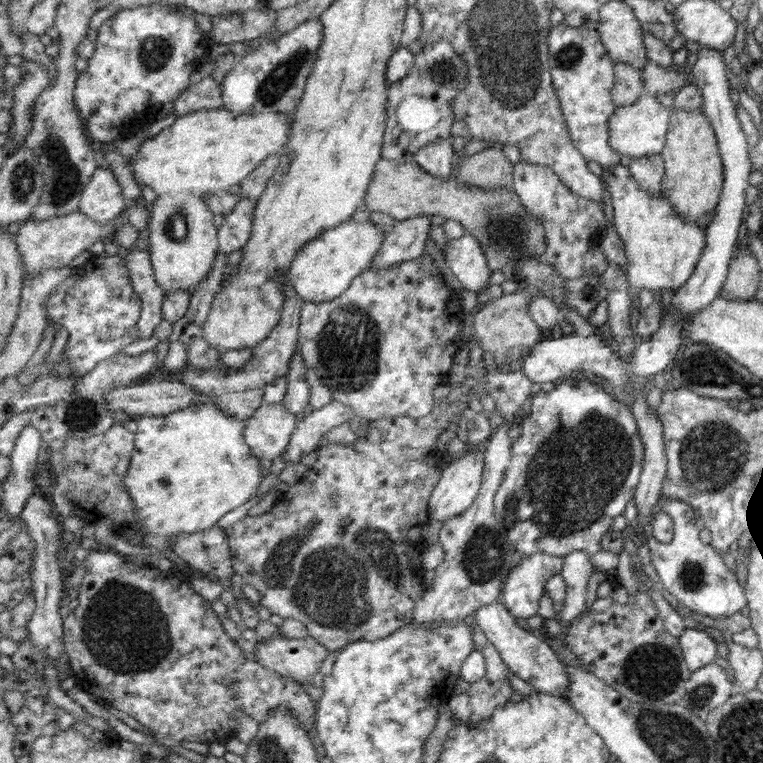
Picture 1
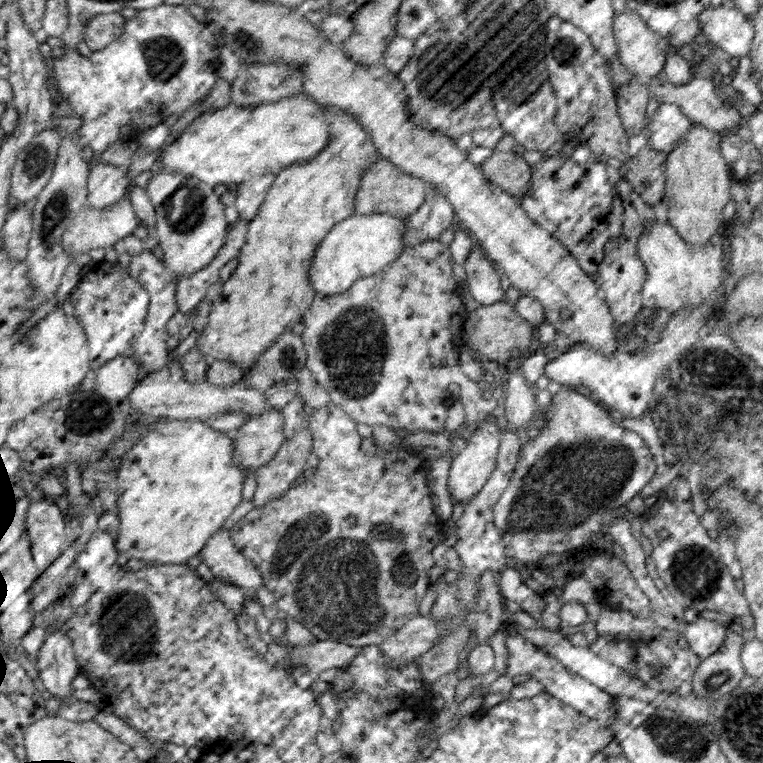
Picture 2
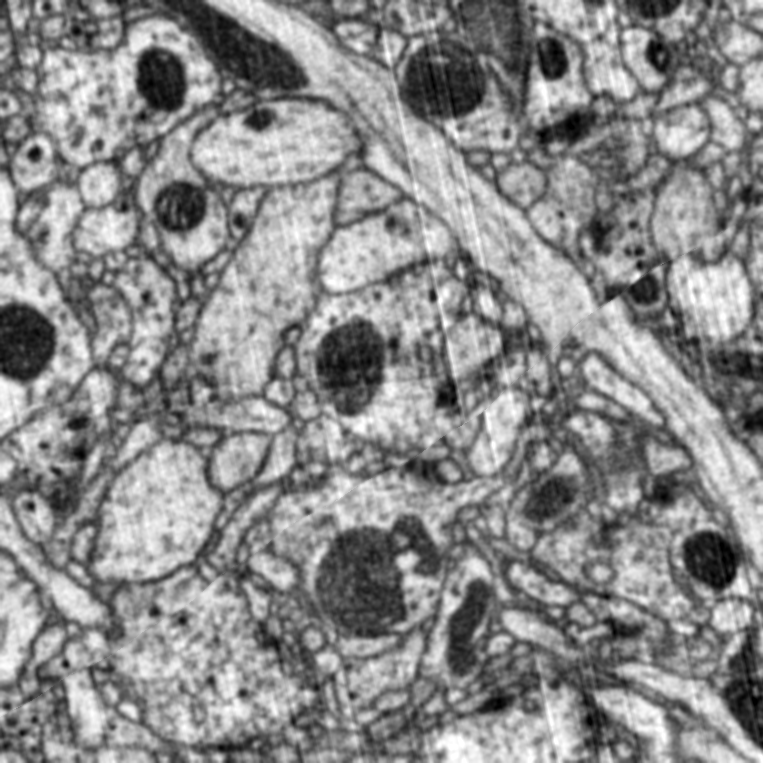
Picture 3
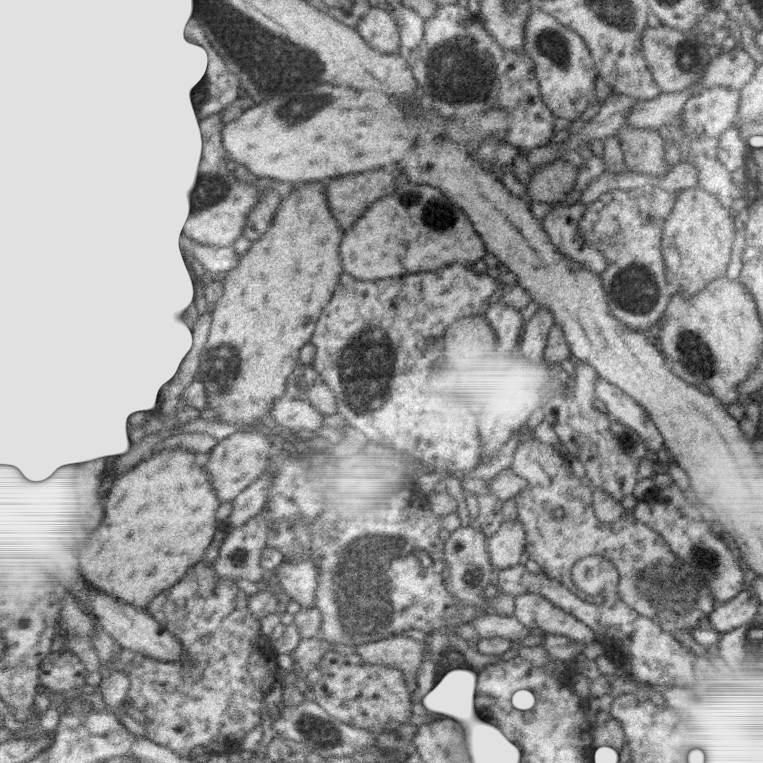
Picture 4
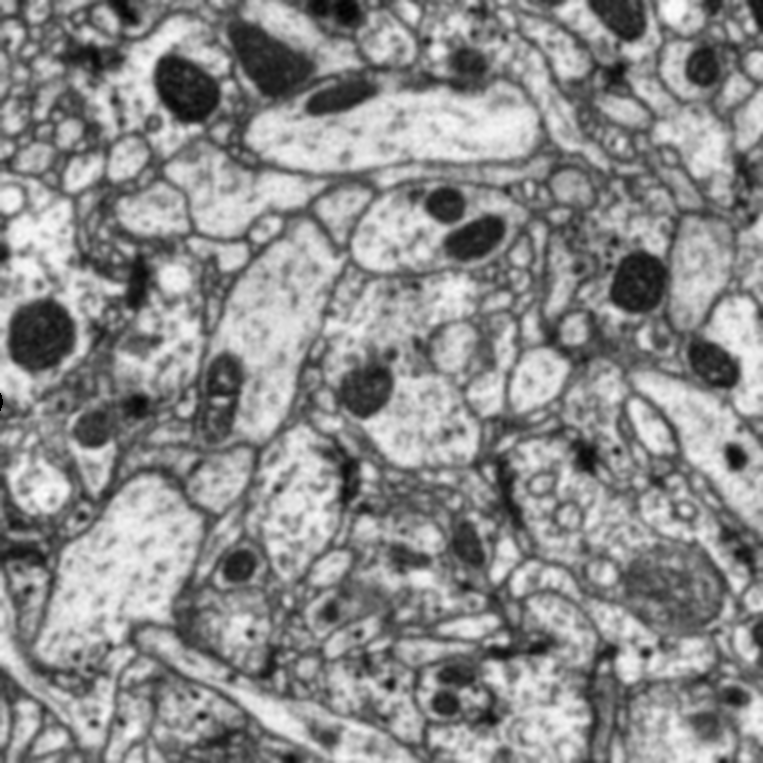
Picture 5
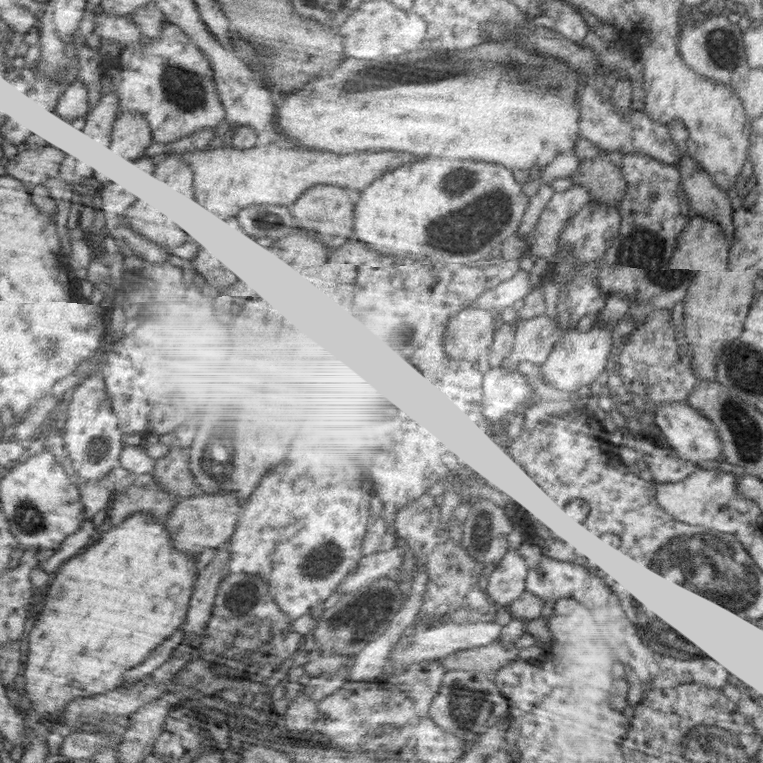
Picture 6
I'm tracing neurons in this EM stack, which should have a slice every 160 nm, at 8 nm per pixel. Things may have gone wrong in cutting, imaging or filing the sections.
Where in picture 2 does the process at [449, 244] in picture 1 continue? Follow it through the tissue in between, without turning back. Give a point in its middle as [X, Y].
[485, 285]

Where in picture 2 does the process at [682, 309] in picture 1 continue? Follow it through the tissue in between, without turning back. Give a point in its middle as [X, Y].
[625, 382]

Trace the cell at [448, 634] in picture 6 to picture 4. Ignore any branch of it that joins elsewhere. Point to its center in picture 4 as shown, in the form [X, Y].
[492, 625]

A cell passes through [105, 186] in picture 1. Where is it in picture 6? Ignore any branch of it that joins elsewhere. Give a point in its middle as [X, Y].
[132, 135]

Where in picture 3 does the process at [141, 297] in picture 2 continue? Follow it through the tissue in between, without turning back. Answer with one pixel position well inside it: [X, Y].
[114, 317]

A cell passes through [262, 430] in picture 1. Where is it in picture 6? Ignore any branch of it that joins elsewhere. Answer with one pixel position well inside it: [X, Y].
[212, 520]

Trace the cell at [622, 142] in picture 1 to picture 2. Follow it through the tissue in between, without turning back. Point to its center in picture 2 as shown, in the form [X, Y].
[668, 123]

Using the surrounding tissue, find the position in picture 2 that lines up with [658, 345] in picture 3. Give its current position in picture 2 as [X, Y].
[648, 352]

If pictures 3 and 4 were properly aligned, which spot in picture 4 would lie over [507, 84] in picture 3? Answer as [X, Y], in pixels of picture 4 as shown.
[517, 77]

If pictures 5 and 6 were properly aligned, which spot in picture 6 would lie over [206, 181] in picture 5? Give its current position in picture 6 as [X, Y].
[198, 171]

